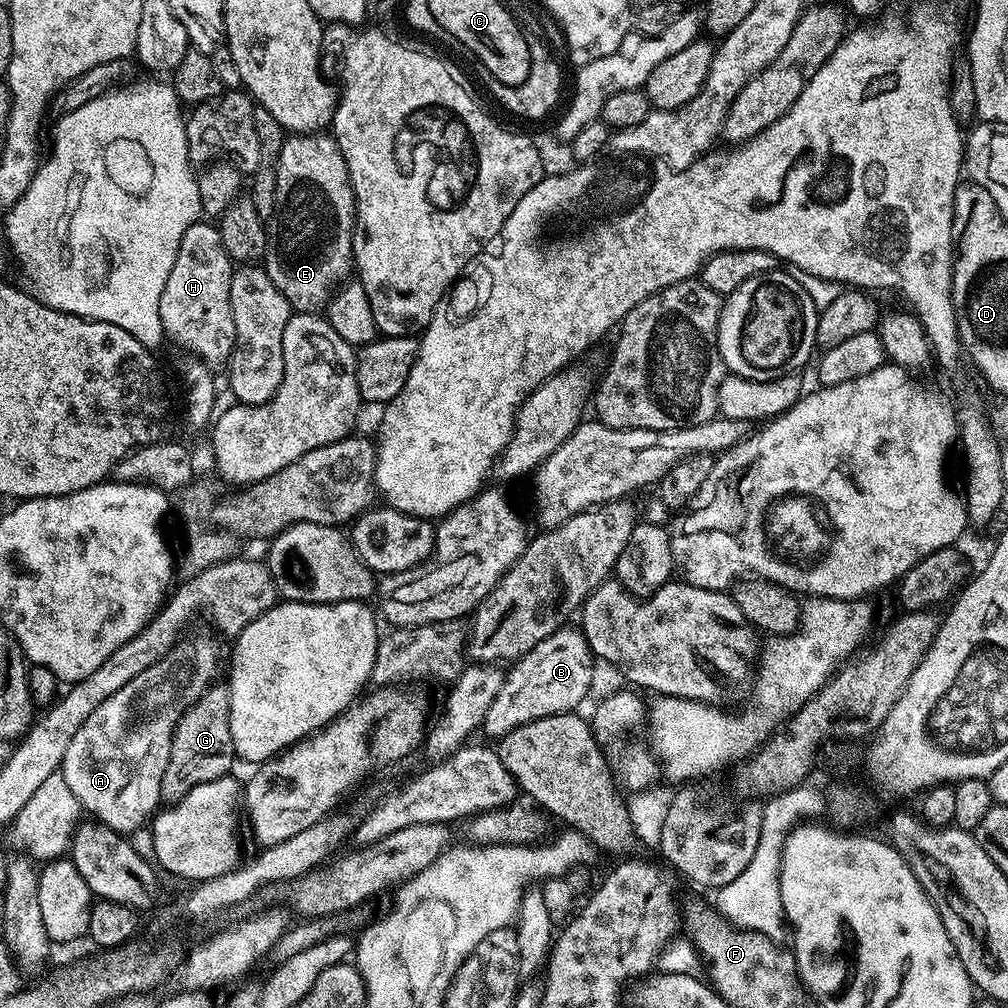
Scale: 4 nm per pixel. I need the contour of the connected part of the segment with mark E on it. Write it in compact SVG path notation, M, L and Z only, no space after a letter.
M292 134L287 137L280 151L280 157L276 163L276 201L271 216L266 220L268 233L268 247L264 250L262 266L268 271L270 282L278 286L278 290L286 298L288 305L297 313L319 313L332 299L334 293L349 279L354 268L352 258L352 229L356 218L356 195L352 193L352 183L348 177L348 167L342 158L342 150L336 145L336 141L328 134Z

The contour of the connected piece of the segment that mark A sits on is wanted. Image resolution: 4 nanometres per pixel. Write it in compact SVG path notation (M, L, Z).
M177 639L160 660L154 662L146 670L142 670L142 674L138 674L138 678L126 682L126 686L122 686L122 690L118 690L118 694L110 694L110 698L106 698L106 702L102 702L102 706L98 706L98 710L94 710L94 714L90 714L90 718L86 718L86 722L82 722L82 726L78 726L78 734L74 734L74 738L70 742L70 746L64 755L63 767L65 769L72 768L72 772L70 771L72 793L74 794L74 798L80 800L80 807L85 813L93 812L93 814L96 815L93 817L95 817L99 823L110 826L115 832L121 834L132 834L135 828L142 827L144 823L145 827L145 825L153 819L154 813L162 804L160 798L162 774L166 774L166 762L170 762L170 746L174 738L174 730L178 726L182 714L186 714L186 710L190 710L190 706L199 704L205 699L204 691L211 686L212 679L216 676L216 667L218 667L219 664L220 648L214 641Z

